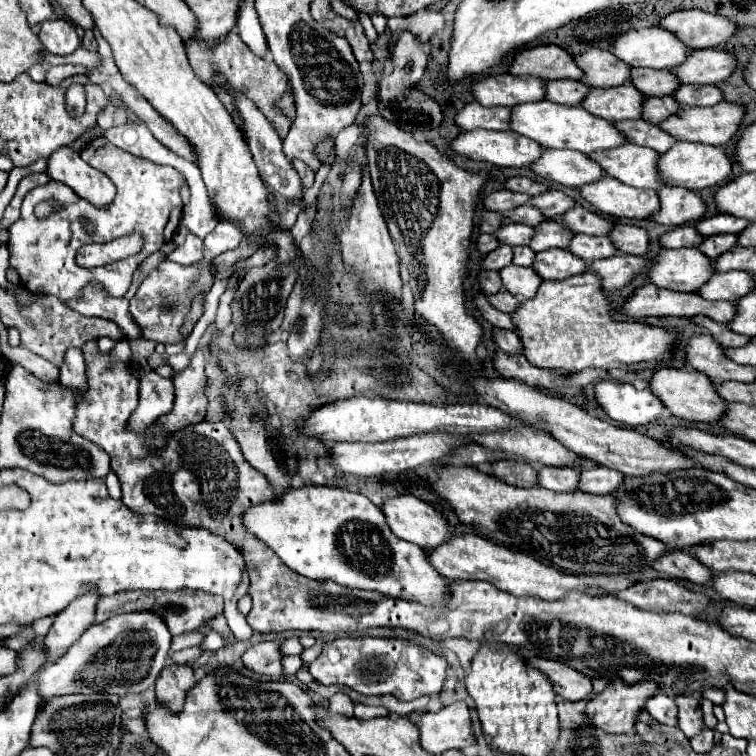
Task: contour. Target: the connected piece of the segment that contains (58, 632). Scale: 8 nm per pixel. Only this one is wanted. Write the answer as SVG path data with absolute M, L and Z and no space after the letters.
M81 596L69 608L57 614L55 624L51 626L49 634L43 636L43 646L47 648L47 660L57 660L69 644L73 644L93 622L95 618L95 604L99 596Z

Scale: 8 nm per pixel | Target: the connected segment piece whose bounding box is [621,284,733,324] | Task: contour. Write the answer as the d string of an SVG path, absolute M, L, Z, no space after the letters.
M645 284L637 288L621 306L621 314L627 318L643 318L643 316L709 316L715 322L727 324L733 320L733 302L711 302L701 300L695 292L673 292L659 290L653 284Z

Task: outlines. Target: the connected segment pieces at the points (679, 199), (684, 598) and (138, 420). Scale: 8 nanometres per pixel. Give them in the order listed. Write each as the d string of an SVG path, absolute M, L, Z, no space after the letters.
M663 186L657 190L659 196L659 212L651 214L649 220L665 226L683 226L683 224L693 224L703 218L705 214L705 204L703 200L685 190L685 188L669 188Z
M651 580L639 582L633 588L621 592L619 600L631 602L641 610L655 610L655 612L681 612L695 616L699 610L711 606L711 602L703 594L689 592L681 584L673 580Z
M153 370L141 378L139 388L139 406L129 416L129 430L143 432L153 424L161 414L167 414L173 408L173 382L169 378L161 378Z

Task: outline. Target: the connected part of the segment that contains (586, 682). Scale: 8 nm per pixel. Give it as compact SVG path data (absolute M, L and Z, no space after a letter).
M525 658L525 662L533 668L537 668L539 672L543 672L549 678L549 682L553 684L555 694L569 702L585 700L593 690L591 678L581 676L577 670L567 668L565 664L557 664L553 660L545 660L545 658Z

